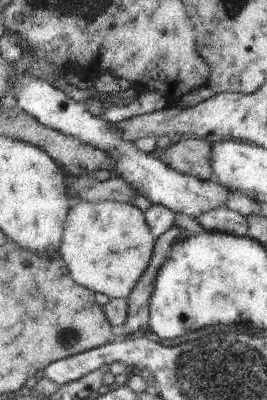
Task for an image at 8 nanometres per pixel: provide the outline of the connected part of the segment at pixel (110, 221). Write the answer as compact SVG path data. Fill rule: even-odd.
M115 201L80 202L68 212L59 253L72 279L78 285L96 293L104 293L110 300L116 298L126 300L152 259L155 239L143 212L132 204Z

